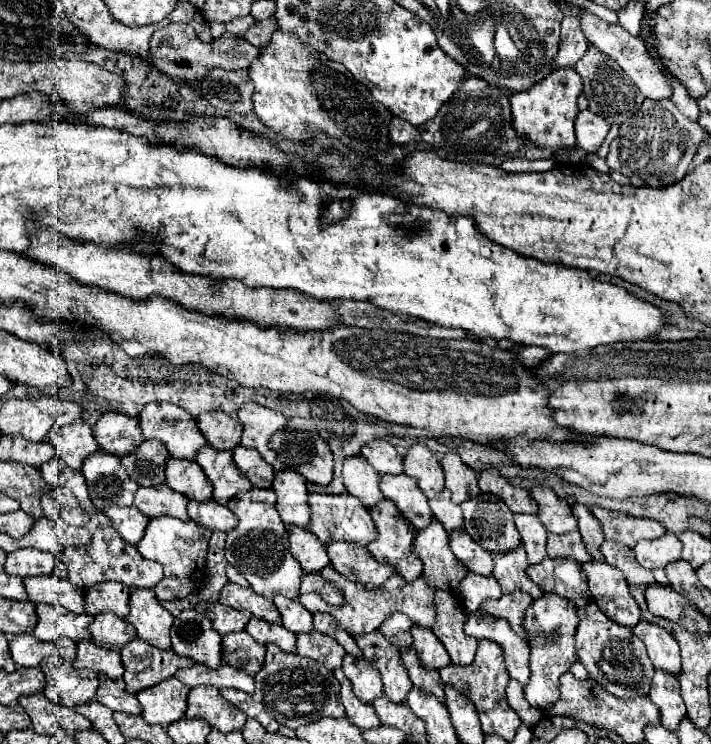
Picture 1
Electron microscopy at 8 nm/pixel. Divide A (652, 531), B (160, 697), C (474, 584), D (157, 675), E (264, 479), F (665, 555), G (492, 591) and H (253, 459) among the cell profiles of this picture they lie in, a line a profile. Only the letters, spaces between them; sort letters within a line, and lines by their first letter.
A
B
C G
D
E H
F

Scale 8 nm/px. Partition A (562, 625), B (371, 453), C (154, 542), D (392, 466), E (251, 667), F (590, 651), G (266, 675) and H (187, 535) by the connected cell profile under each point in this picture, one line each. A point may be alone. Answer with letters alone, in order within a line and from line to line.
A
B D
C H
E
F
G

